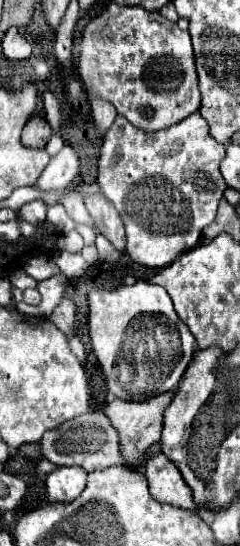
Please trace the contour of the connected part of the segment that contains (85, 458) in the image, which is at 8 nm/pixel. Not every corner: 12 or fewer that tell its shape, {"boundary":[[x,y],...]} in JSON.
{"boundary":[[103,411],[47,431],[45,459],[87,473],[127,465]]}

